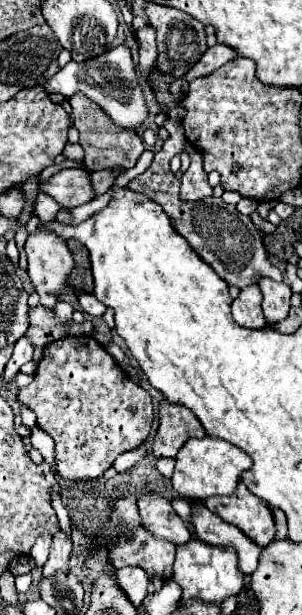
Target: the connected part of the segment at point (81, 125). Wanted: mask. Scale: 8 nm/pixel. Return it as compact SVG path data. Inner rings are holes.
M75 95L69 103L73 107L73 123L79 131L79 145L85 151L85 167L89 171L105 167L131 169L137 163L139 155L145 151L145 143L135 131L119 131L119 127L115 127L111 119L107 119L107 115L103 115L103 111L99 111L99 107L95 107L95 103L91 103L85 95Z

